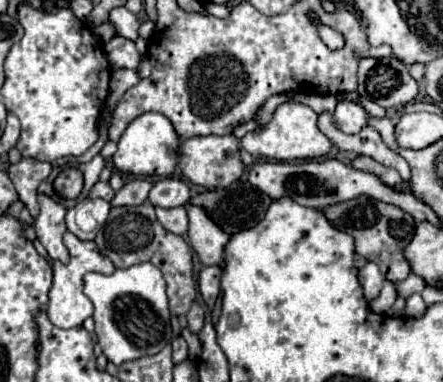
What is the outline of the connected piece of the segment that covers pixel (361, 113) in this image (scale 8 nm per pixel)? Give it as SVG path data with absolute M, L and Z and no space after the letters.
M343 100L333 112L333 122L345 134L359 134L367 126L367 110L353 100Z

